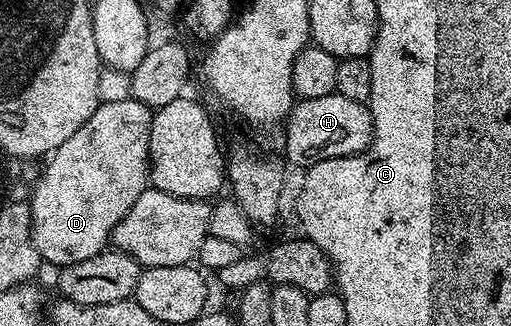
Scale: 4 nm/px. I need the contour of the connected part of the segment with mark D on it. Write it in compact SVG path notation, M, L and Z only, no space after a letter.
M129 98L123 101L113 101L112 103L100 102L99 108L93 113L93 117L89 121L85 121L85 125L81 125L81 129L77 129L77 133L73 133L73 137L69 137L69 141L65 141L65 145L61 145L52 151L46 160L47 168L43 171L43 176L39 180L34 181L33 190L30 192L29 206L31 208L31 240L37 249L40 260L44 264L52 263L55 269L62 269L73 265L77 261L89 261L89 257L100 255L101 252L111 243L111 234L113 229L125 217L125 213L129 213L129 209L133 209L133 201L137 201L137 197L141 197L143 191L149 187L149 133L151 132L151 116L152 108L145 106L141 101Z

